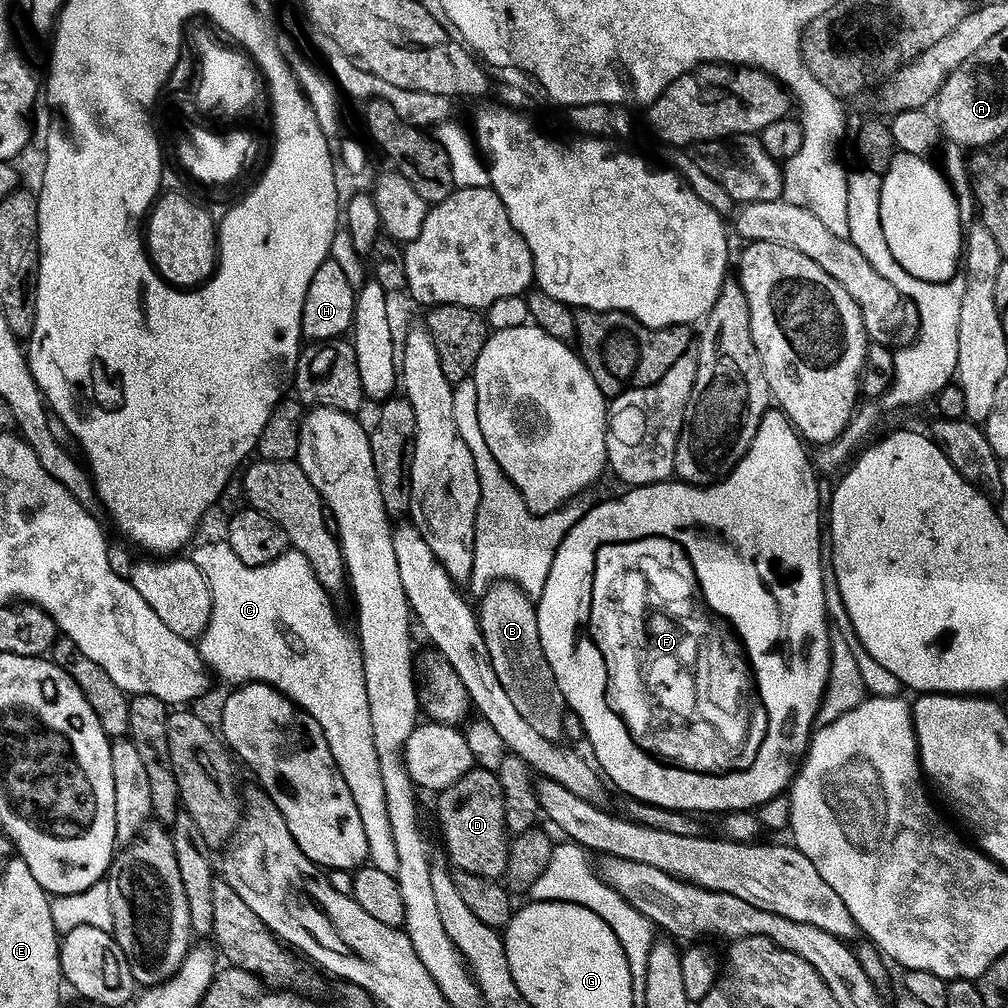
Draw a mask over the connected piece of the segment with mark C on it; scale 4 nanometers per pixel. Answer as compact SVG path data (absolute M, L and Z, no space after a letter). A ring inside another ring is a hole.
M227 542L200 544L190 558L206 578L212 595L212 613L204 633L198 640L198 651L213 677L221 676L228 686L241 684L269 684L293 704L310 714L326 734L330 754L346 778L346 786L358 806L362 827L366 830L366 846L371 867L395 873L398 850L394 848L394 834L390 832L390 818L386 814L386 790L382 790L382 774L374 734L370 726L370 706L366 698L366 678L360 657L357 637L340 625L336 617L333 597L318 582L310 562L300 552L286 550L278 558L262 566L246 566L238 562Z

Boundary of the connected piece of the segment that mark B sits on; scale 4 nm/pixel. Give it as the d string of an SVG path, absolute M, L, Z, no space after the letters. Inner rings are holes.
M508 580L492 581L483 589L481 596L484 597L480 600L480 608L478 604L480 633L490 654L490 666L494 666L498 682L502 682L502 690L506 690L511 704L536 733L542 734L542 738L559 741L566 705L562 690L558 690L558 682L550 670L550 662L546 662L546 654L542 650L535 603L518 585Z

